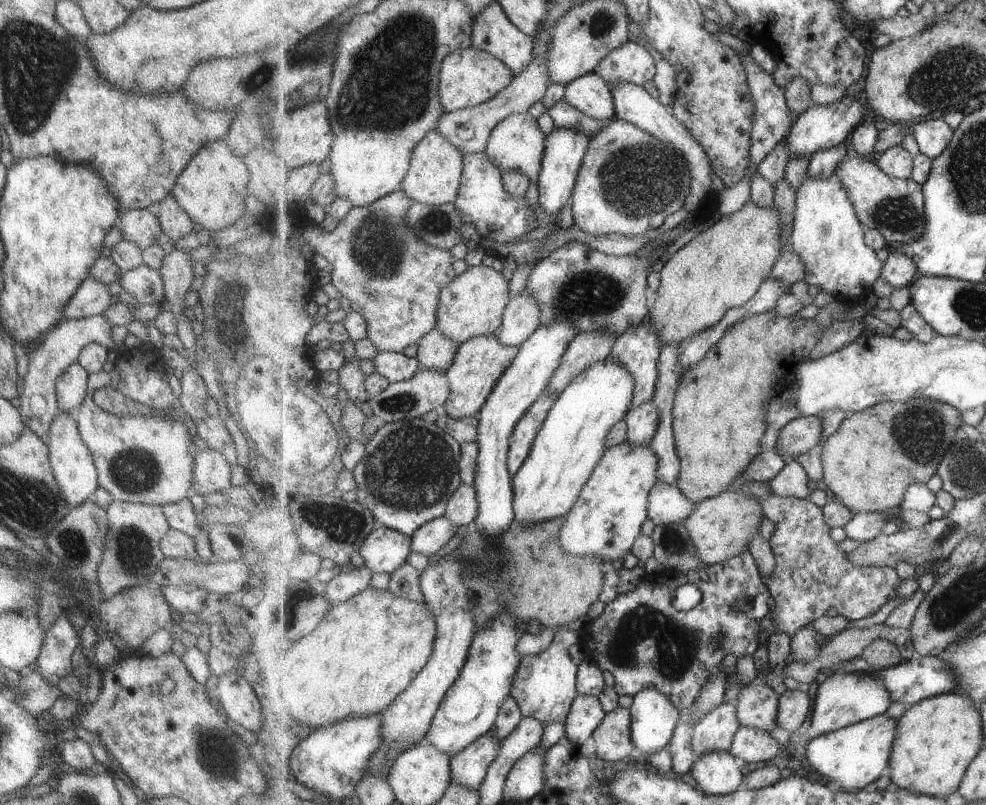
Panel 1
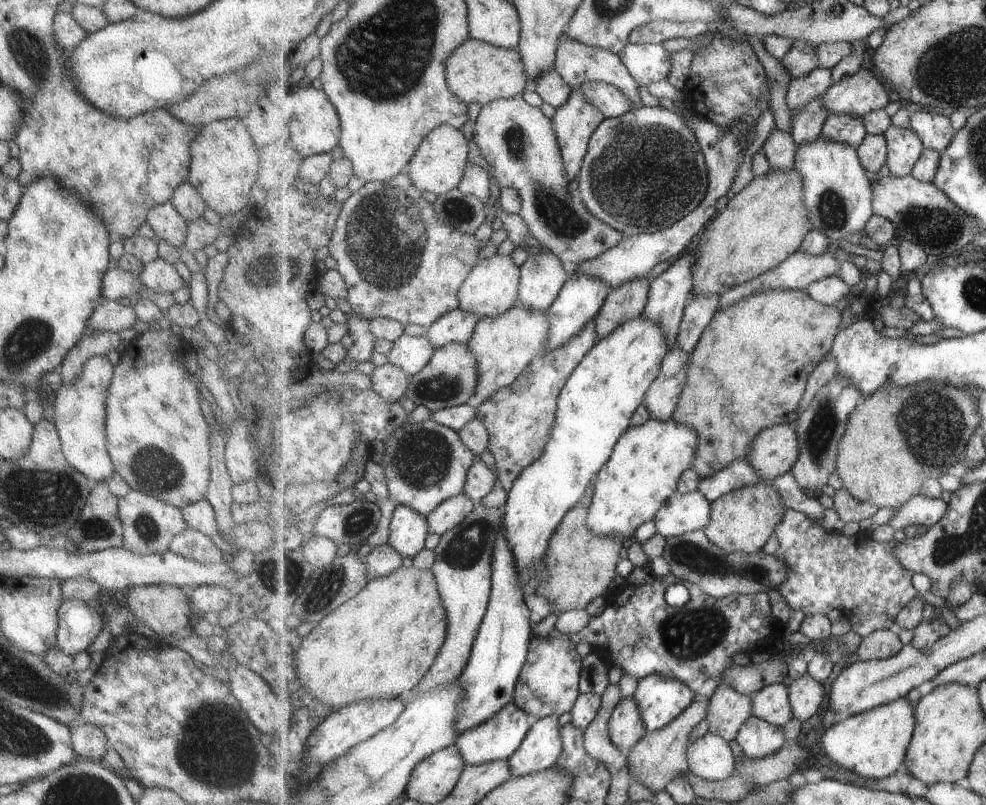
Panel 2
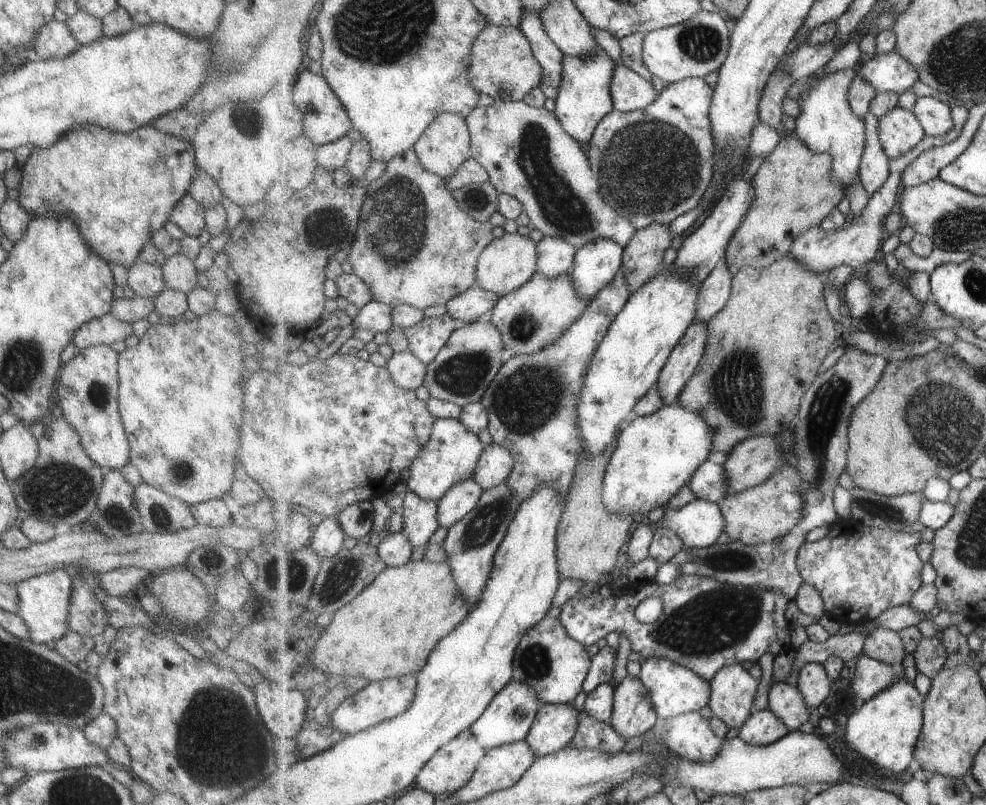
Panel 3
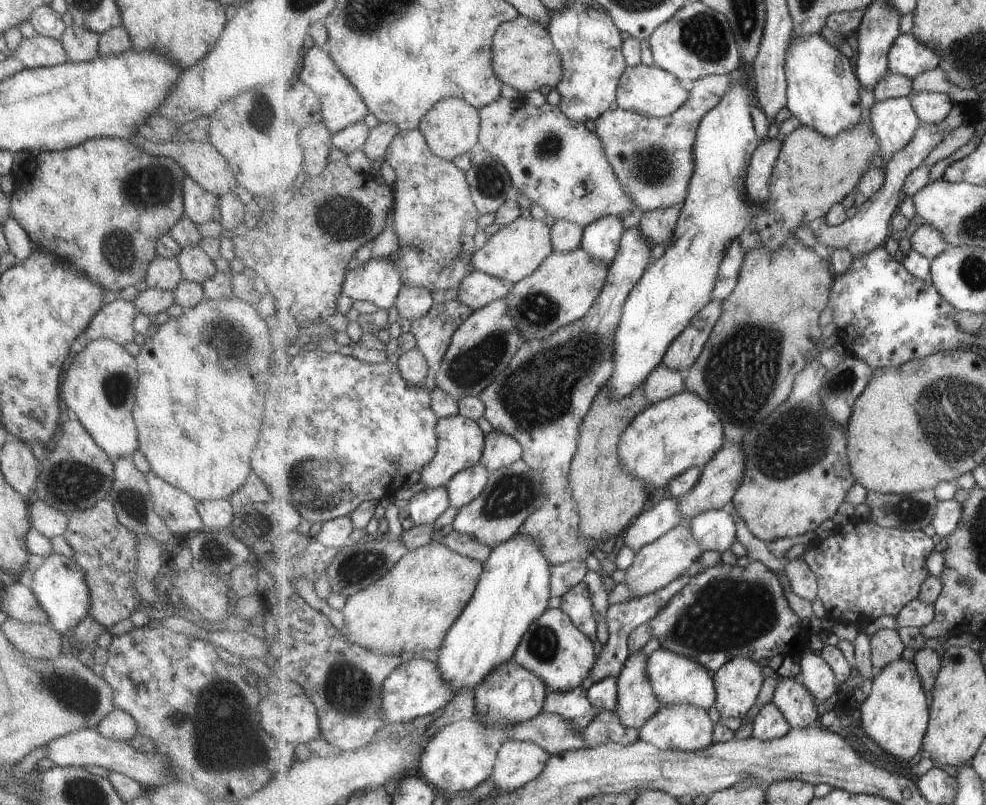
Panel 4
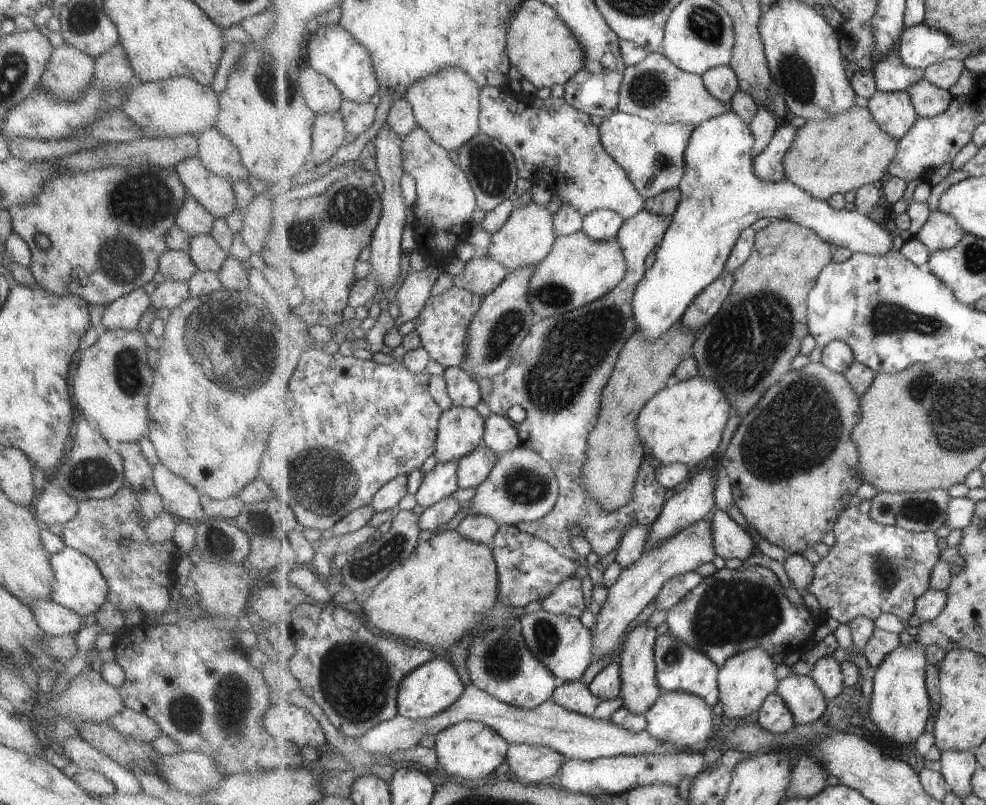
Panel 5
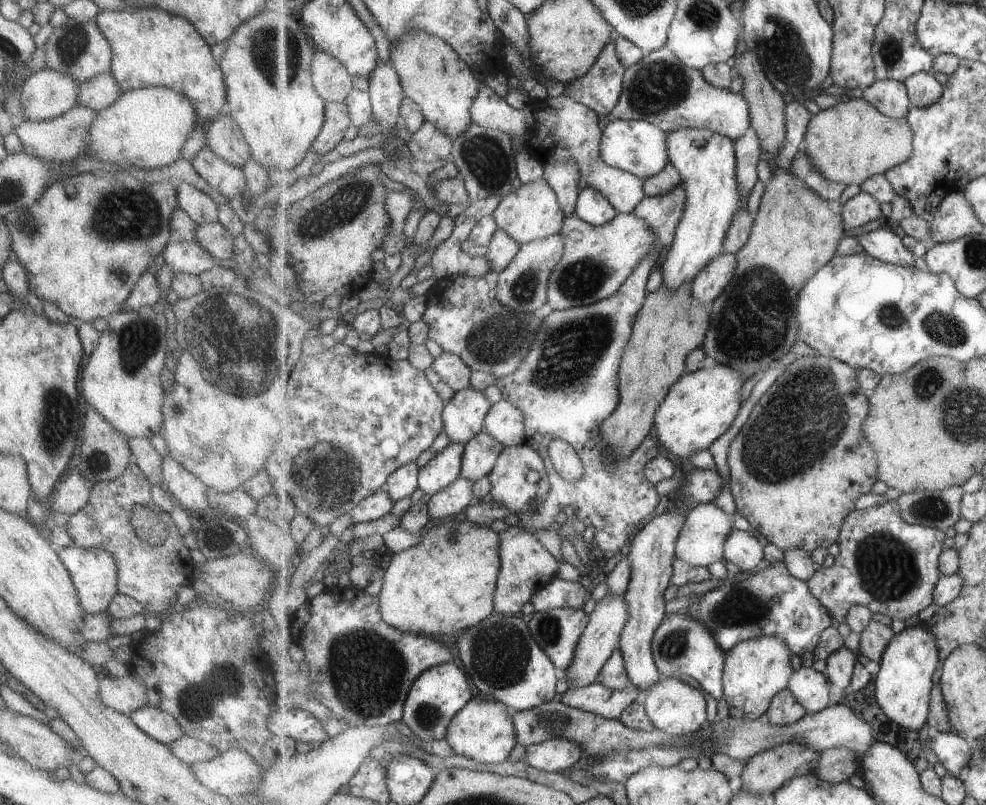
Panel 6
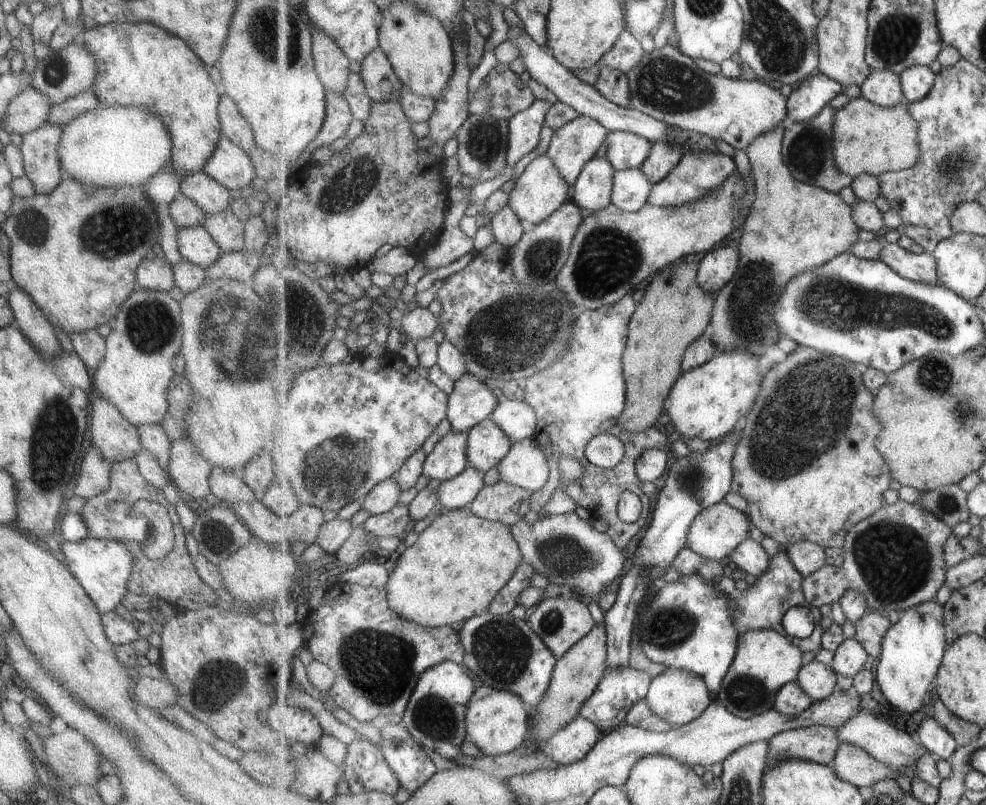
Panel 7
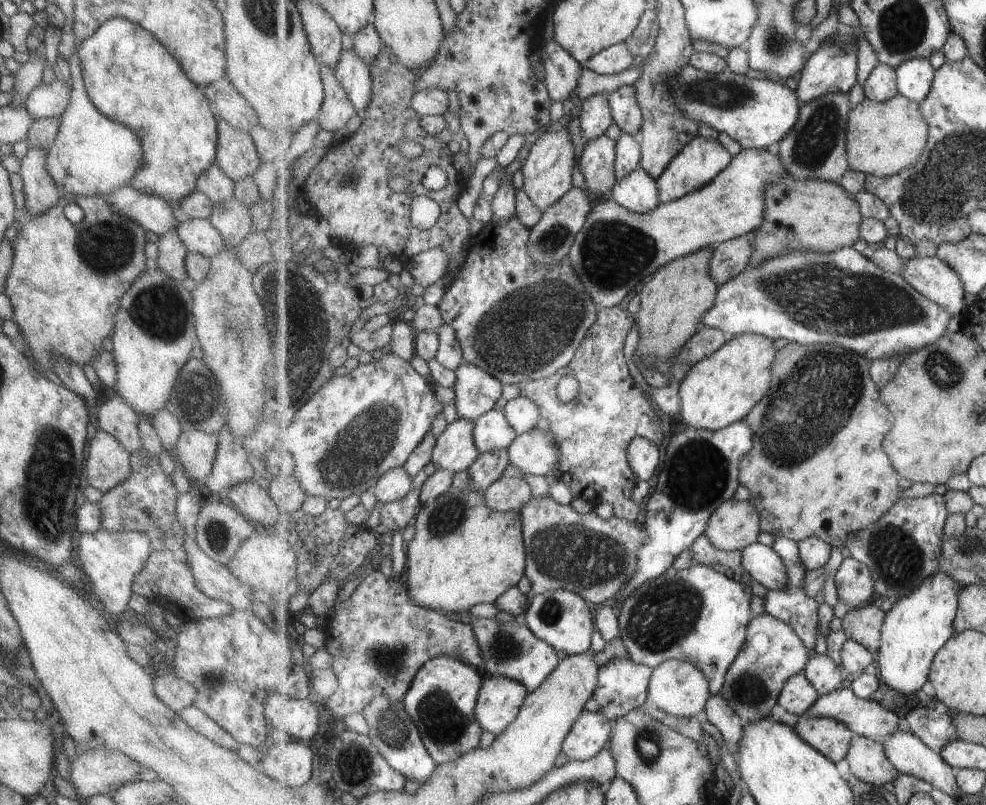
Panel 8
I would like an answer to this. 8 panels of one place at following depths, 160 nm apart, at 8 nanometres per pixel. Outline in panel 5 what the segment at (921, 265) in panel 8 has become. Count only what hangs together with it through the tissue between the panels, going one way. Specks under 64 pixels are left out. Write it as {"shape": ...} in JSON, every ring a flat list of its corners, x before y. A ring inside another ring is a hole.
{"shape":[[734,111,723,113,703,122,691,135,685,154,685,174,680,189,682,197,671,226,664,234,660,248,655,252,653,266,647,269,634,296,634,315,644,341,658,341,667,330,681,322,690,304,726,270,726,264,741,233,761,218,787,219,812,228,831,243,833,248,848,248,853,253,888,255,895,250,894,235,871,217,854,210,835,210,827,201,815,198,804,188,787,178,773,182,758,176,754,169,754,140,749,125]]}

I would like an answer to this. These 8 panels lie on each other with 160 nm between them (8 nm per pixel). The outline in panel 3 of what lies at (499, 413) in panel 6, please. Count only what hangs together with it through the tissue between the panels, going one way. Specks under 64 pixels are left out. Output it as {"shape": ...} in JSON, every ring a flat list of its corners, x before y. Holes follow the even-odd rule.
{"shape":[[492,442,486,446,479,459,474,479,483,491,495,488,508,480,513,470,515,459,506,446]]}

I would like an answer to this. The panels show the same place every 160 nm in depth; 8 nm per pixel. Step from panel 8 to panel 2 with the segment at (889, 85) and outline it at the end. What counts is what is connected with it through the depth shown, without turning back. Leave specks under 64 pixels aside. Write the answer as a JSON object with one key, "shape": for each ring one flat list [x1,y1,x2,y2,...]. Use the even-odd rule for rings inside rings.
{"shape":[[892,124,884,135,888,144,886,171,896,177,911,175,925,150,918,132,913,127]]}

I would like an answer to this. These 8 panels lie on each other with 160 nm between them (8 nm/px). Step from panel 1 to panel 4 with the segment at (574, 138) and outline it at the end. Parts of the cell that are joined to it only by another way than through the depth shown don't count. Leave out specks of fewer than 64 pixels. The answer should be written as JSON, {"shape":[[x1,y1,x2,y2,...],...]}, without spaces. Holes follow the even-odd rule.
{"shape":[[571,1,561,10,550,10,551,38,563,57,564,77,558,84,563,114,577,122,596,122,603,114,620,109,618,88,628,64,622,51,624,43,614,18,587,2]]}

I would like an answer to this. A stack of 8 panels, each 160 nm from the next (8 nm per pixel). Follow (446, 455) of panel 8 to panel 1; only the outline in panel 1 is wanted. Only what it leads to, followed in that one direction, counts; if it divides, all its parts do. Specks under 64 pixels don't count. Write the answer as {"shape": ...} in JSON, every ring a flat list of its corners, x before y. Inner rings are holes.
{"shape":[[379,524,364,540,359,554,373,572,393,573,402,567,412,551,412,536]]}

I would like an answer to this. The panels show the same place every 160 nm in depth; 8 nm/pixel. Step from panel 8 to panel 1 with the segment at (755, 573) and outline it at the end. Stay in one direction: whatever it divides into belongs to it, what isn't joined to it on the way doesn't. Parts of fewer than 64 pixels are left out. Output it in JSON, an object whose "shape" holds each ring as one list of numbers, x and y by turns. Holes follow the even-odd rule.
{"shape":[[659,482,648,500,649,515,656,525,669,526,687,522,697,509,698,504,679,485]]}

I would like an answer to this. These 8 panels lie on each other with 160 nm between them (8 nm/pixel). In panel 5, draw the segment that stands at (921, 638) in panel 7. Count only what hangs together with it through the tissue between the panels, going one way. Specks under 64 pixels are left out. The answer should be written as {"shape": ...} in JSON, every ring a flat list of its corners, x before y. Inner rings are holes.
{"shape":[[916,638,912,643,902,644,885,658,873,676,873,693,867,712,883,734,899,742,914,743,926,731,929,716,932,716,925,650,925,645]]}

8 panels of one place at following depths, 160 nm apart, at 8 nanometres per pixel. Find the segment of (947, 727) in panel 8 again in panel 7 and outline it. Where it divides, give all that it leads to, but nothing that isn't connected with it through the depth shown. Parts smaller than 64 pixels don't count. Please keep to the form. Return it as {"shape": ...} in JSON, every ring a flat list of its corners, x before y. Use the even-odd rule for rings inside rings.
{"shape":[[934,716,922,720,915,734,924,748,939,759,949,761,959,748,957,739]]}

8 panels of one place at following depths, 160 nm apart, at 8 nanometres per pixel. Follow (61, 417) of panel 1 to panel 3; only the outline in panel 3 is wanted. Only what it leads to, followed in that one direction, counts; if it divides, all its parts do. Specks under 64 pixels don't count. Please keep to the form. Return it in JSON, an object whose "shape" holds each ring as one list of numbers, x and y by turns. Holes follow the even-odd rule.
{"shape":[[91,345,81,349,59,369,57,404,64,421,75,431,84,453,104,469,120,469,129,456,126,434,117,404,118,354,109,345]]}

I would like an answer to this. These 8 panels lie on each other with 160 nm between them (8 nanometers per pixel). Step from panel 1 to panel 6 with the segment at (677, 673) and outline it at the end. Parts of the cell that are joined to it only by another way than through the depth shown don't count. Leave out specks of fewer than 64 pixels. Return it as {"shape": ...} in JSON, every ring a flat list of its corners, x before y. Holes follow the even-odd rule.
{"shape":[[784,560,754,573,745,581,732,582,731,579,729,574,721,587,707,591,698,604,683,610,707,624,726,654,740,642,761,637,780,638,797,655,813,654,823,632,833,624,828,608,815,598,807,581,790,573],[553,579,547,586,537,590,531,604,535,612,545,612,556,608,583,608,587,602,585,587,577,581]]}

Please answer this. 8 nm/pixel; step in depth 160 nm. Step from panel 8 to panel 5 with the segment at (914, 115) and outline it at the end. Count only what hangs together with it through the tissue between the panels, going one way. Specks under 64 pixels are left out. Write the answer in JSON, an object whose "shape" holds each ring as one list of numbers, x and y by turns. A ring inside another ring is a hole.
{"shape":[[856,106,849,113,826,121,806,120,798,128,792,148,784,158,786,178,824,201,829,201,837,193,858,191,868,184,881,184,897,156,899,141,875,120,868,107]]}

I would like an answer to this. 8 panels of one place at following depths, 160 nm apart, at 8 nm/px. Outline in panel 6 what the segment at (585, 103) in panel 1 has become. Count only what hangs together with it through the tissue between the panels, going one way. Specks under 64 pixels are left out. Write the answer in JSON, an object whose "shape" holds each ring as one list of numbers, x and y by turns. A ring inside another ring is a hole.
{"shape":[[666,45,652,50,637,64,626,69,621,104,616,106,609,116,609,120,615,119,647,121,667,133,686,128,709,129,735,140,735,142,746,135,752,123,750,102,742,95,742,92,736,93,733,90,715,86,705,78,702,70,686,67]]}

